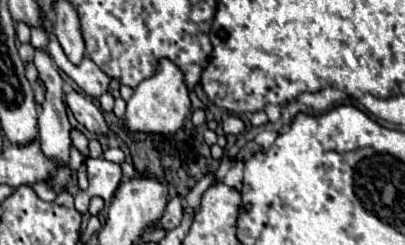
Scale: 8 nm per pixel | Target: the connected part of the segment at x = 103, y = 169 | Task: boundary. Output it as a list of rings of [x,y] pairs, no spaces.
[[[99,157],[99,159],[87,159],[85,163],[87,163],[89,189],[79,193],[79,201],[83,205],[87,205],[93,195],[103,197],[105,201],[113,199],[119,183],[121,183],[121,177],[123,177],[121,165],[119,163],[111,163],[107,159],[103,159],[103,157]]]

